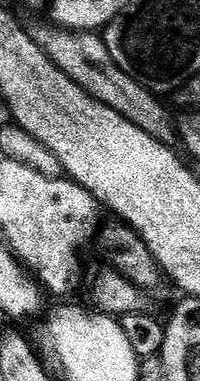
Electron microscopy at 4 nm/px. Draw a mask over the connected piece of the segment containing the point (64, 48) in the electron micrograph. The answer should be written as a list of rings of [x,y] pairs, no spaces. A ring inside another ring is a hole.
[[[44,24],[45,26],[32,27],[33,39],[41,45],[41,51],[58,66],[68,78],[79,88],[83,88],[96,102],[102,102],[115,112],[119,112],[131,124],[143,128],[155,140],[166,144],[172,143],[175,138],[175,122],[169,119],[165,106],[160,97],[153,91],[143,88],[115,60],[111,60],[111,52],[107,52],[107,44],[104,37],[93,32],[78,32],[67,30],[56,24]]]

